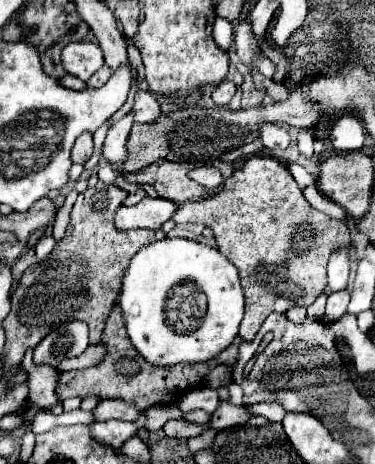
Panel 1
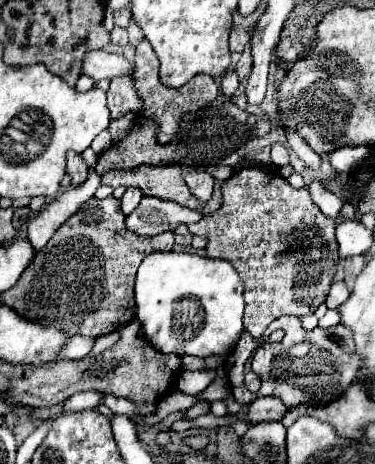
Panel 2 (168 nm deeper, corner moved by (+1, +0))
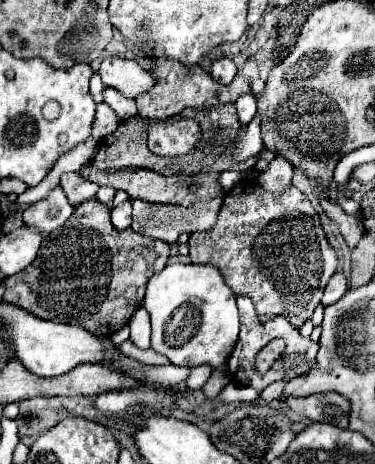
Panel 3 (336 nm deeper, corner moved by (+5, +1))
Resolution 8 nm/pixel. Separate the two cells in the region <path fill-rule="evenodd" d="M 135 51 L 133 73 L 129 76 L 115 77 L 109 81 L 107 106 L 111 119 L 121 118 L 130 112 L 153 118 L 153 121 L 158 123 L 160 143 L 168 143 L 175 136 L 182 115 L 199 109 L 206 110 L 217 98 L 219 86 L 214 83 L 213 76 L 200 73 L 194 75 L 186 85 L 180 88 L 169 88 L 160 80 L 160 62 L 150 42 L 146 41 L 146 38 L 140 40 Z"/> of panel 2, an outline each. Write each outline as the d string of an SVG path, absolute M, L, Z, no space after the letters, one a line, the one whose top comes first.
M146 38L140 40L135 51L135 65L132 75L135 89L143 100L141 115L153 118L153 121L158 123L159 141L160 143L168 143L175 136L182 115L187 112L198 111L199 109L206 110L209 104L217 98L219 86L214 83L213 76L200 73L194 75L193 78L186 82L186 85L180 88L169 88L160 80L160 62L150 42L146 41Z
M133 75L112 78L107 90L107 106L111 119L118 119L127 113L141 115L143 100L135 89Z

